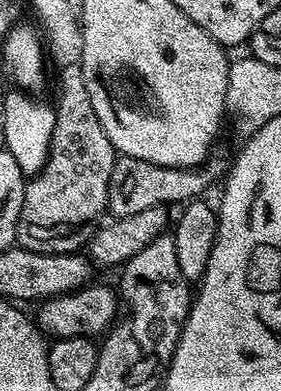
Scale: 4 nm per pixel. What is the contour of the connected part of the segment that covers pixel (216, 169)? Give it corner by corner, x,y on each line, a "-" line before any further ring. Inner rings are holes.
120,156
113,163
113,175
109,175
109,193
107,195
106,212
112,218
137,215
137,211
145,211
154,205
178,206
202,198
203,192
222,178
225,165
214,159
208,159
193,169
170,169
149,163
145,159
133,159
-
168,201
168,202
167,202
-
179,201
179,202
178,202
-
171,204
171,205
170,205

